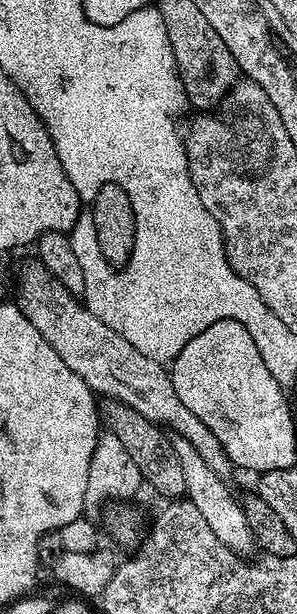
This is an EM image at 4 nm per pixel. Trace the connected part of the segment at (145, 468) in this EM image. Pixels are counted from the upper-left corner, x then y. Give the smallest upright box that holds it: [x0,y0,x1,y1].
[99,399,186,498]

